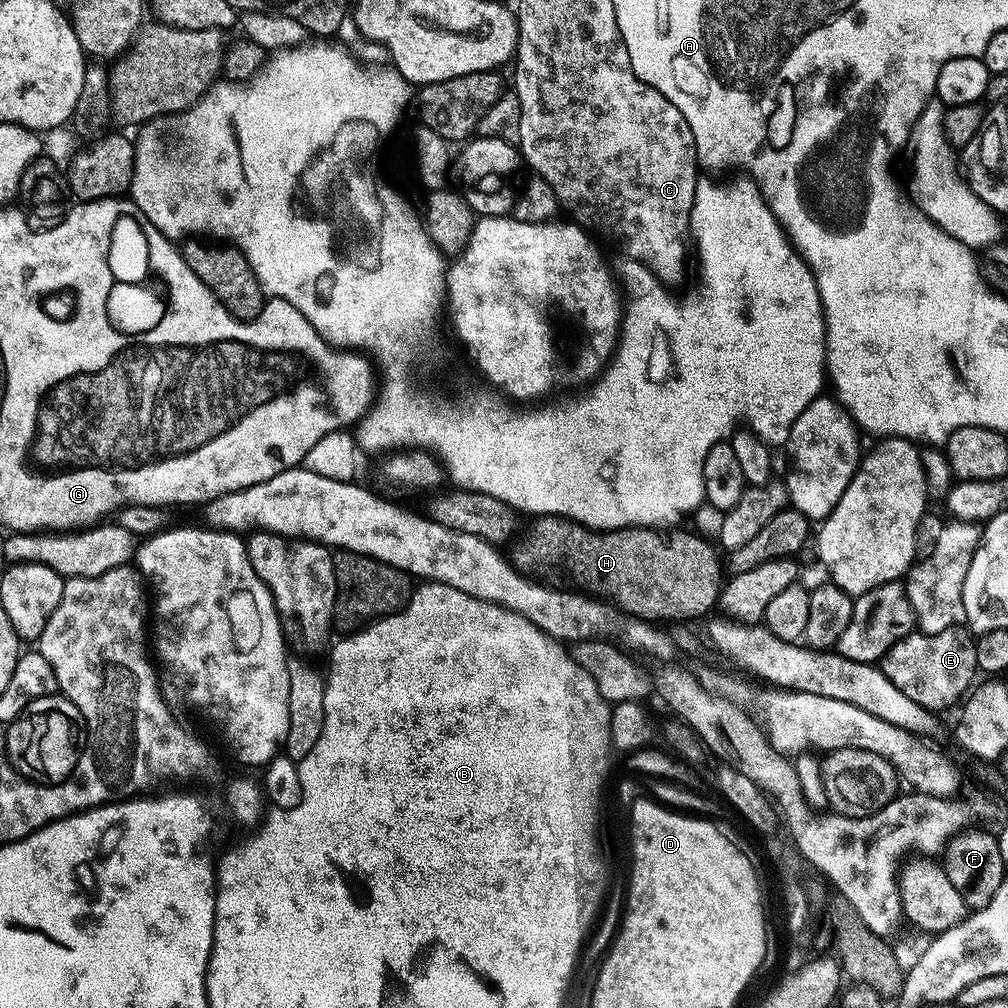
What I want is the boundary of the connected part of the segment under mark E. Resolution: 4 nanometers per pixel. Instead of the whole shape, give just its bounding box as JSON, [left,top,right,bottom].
[878,626,978,710]

